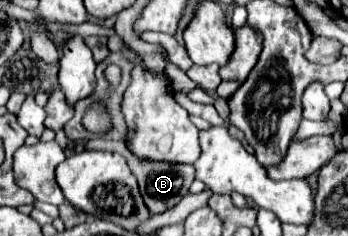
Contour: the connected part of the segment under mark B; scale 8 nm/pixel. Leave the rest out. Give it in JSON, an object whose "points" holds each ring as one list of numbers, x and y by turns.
{"points":[[94,138,86,144,88,150,108,150,108,152,118,152,128,160,128,166,132,170,132,174,138,178,140,184,140,194,146,202,146,206,150,208,152,214,160,214,166,212,168,208,174,208,190,190,190,184,196,178,196,170,192,164,172,164,172,162,152,162,152,160,144,160,144,158,136,158,124,142,112,142,112,140,104,140,104,138]]}

